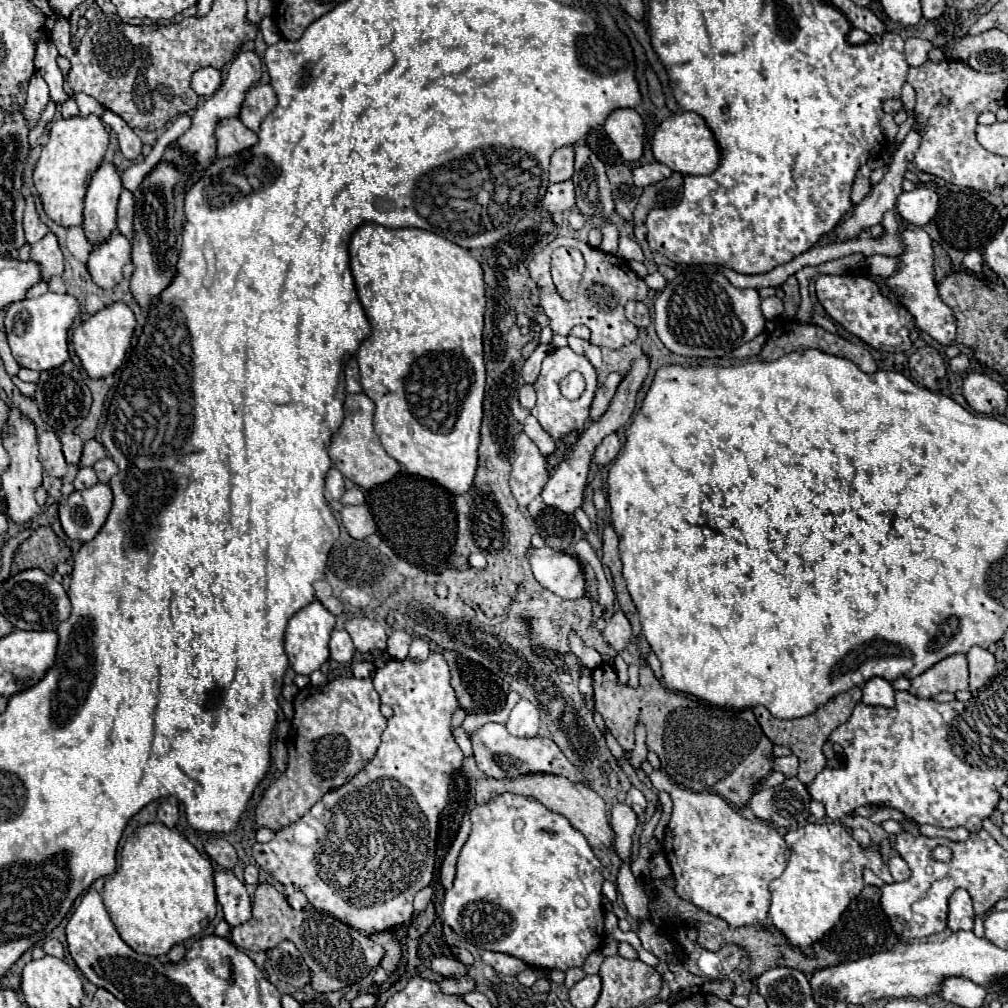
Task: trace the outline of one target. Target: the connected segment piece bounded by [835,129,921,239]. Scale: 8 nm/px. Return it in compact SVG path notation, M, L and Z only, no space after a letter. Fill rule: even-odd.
M911 129L911 131L907 133L907 137L903 139L903 143L897 147L897 153L893 155L893 161L891 161L889 171L885 173L883 181L879 181L879 183L871 189L871 195L865 197L865 199L855 207L853 217L851 217L849 221L841 223L841 227L835 231L835 235L837 235L839 239L845 239L845 237L857 237L857 235L861 233L861 229L869 229L871 225L879 225L881 219L883 219L883 213L885 213L887 209L893 209L893 207L895 207L897 195L901 193L901 181L903 181L903 175L905 175L905 171L907 171L907 165L913 161L913 157L915 157L919 145L921 145L921 131L919 131L919 129Z

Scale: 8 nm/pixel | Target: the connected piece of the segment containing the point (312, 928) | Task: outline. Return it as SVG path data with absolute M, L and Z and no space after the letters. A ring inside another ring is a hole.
M259 883L253 899L253 917L247 923L231 929L231 941L241 949L269 951L283 939L293 941L303 953L303 959L311 969L311 987L319 993L331 993L359 983L373 967L379 965L385 953L381 945L373 943L357 929L317 909L295 911L271 883Z

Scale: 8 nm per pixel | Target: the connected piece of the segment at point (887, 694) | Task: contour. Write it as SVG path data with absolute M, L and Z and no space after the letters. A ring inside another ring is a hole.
M881 677L869 679L869 683L863 685L863 697L861 701L865 705L881 705L881 707L893 707L895 705L895 689L889 681Z

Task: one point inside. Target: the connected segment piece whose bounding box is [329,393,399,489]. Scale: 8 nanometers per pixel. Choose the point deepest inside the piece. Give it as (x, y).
(355, 450)

